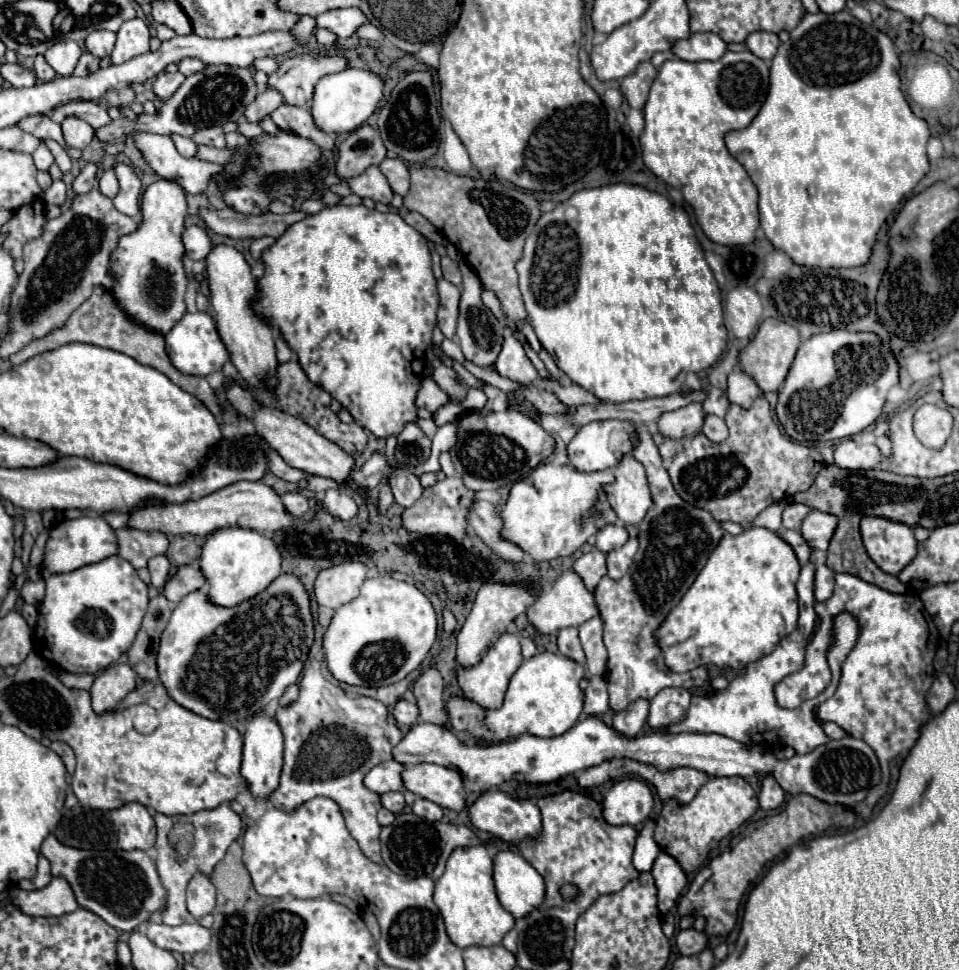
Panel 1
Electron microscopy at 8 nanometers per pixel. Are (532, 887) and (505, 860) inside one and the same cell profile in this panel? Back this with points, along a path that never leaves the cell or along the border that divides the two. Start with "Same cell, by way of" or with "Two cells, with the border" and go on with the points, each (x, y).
Same cell, by way of (513, 878)

